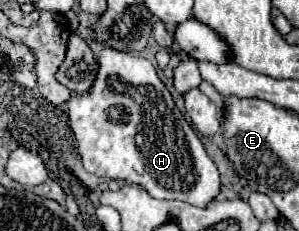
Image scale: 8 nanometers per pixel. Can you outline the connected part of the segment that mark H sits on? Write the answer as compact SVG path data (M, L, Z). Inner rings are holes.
M103 46L99 54L99 76L91 92L69 100L69 126L75 134L85 170L95 176L135 184L153 194L153 198L173 198L193 206L207 206L219 194L219 172L215 162L207 156L201 140L177 110L169 90L147 58Z

